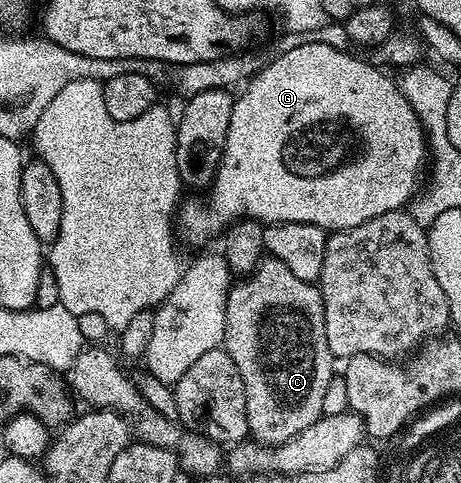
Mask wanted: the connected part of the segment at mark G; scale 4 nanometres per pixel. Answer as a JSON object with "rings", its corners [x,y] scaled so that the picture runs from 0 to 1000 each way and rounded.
{"rings":[[[681,91],[681,93],[655,93],[640,97],[638,104],[627,104],[620,110],[607,114],[592,114],[592,124],[584,122],[575,130],[573,139],[555,151],[555,155],[536,168],[534,182],[538,190],[529,190],[523,199],[510,201],[503,217],[503,234],[499,236],[499,269],[495,271],[495,292],[486,296],[486,323],[477,331],[477,342],[469,346],[469,364],[460,371],[456,387],[449,391],[447,404],[451,404],[451,422],[440,422],[434,414],[408,414],[401,412],[397,420],[388,424],[382,441],[380,462],[386,466],[386,489],[393,499],[399,497],[408,505],[443,505],[449,497],[460,497],[479,487],[486,474],[495,466],[503,464],[512,455],[527,455],[531,451],[540,455],[560,455],[566,464],[579,468],[586,464],[618,464],[620,460],[664,460],[666,464],[679,464],[692,472],[705,476],[727,476],[733,472],[757,472],[759,468],[785,468],[785,460],[794,460],[803,451],[811,451],[820,443],[837,443],[839,439],[863,439],[870,437],[905,404],[907,391],[902,387],[911,381],[911,354],[920,348],[920,321],[926,325],[933,315],[933,300],[924,288],[924,265],[922,259],[911,255],[911,248],[902,242],[902,230],[889,219],[889,211],[881,201],[868,193],[868,176],[857,164],[850,166],[839,157],[839,147],[826,145],[816,139],[809,130],[796,122],[779,124],[772,116],[761,116],[761,106],[746,106],[742,101],[727,101],[720,95]]]}

